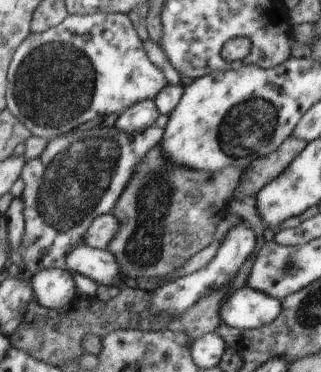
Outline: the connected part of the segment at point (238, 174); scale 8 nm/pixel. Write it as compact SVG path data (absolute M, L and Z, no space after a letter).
M160 144L154 145L146 153L144 161L140 161L140 165L136 167L136 173L132 175L124 193L120 195L118 203L111 210L120 223L120 229L116 237L110 241L107 250L116 257L120 265L120 273L124 277L134 277L134 279L166 277L183 267L195 253L206 249L218 225L227 216L226 203L234 195L243 175L243 170L234 167L219 169L215 172L180 167L164 155Z

